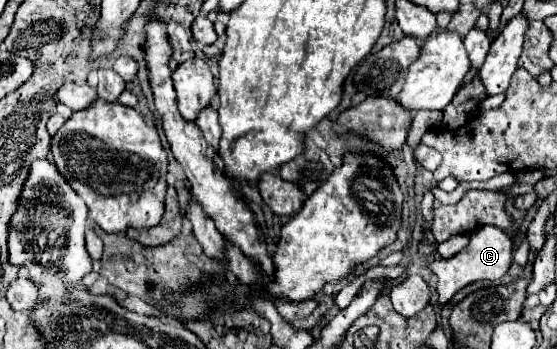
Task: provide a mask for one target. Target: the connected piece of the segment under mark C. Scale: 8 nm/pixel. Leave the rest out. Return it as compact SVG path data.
M483 225L481 229L473 231L471 233L471 241L465 249L461 249L455 257L451 259L441 259L441 261L435 261L429 265L429 269L439 277L439 283L437 283L437 293L439 293L439 303L447 303L459 289L463 289L465 285L473 283L473 281L479 281L479 279L489 279L489 281L497 281L501 279L511 263L513 263L513 241L511 237L497 229L495 225Z

